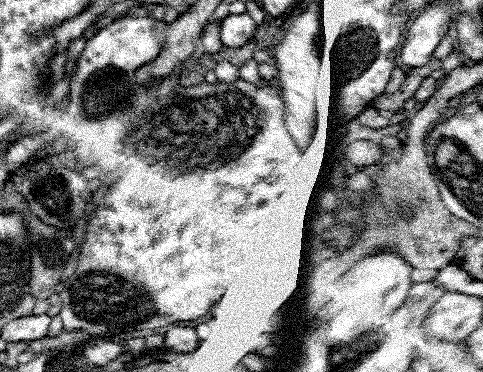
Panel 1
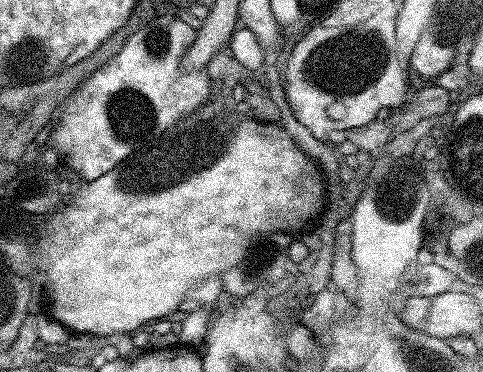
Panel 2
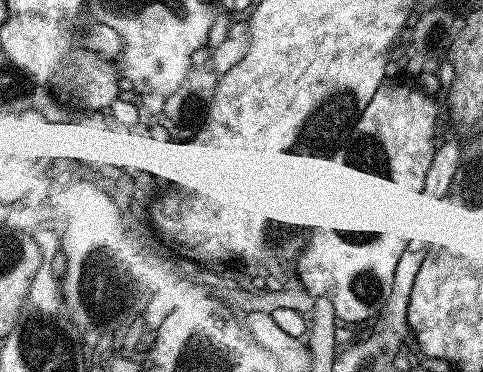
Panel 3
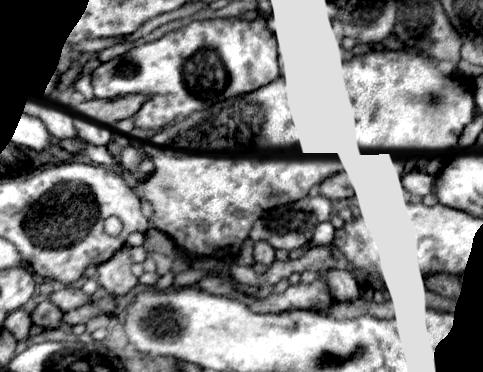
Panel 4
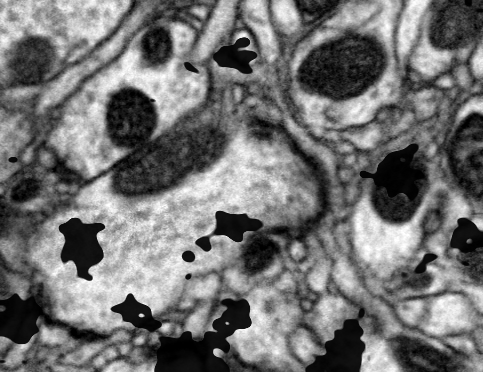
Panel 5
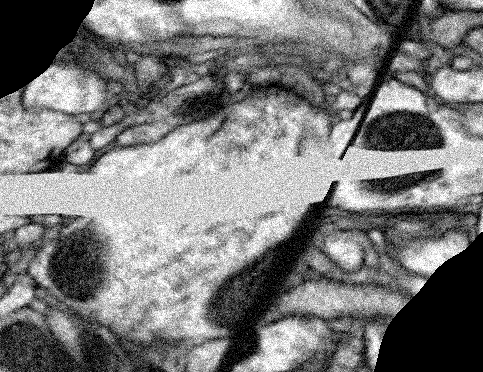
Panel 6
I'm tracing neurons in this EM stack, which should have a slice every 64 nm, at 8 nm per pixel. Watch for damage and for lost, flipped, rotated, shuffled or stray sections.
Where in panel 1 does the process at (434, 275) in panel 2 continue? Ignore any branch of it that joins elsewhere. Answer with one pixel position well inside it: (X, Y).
(457, 280)

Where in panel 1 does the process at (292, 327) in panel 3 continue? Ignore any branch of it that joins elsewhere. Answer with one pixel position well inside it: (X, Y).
(236, 30)

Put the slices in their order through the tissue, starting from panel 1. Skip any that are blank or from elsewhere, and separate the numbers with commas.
1, 6, 4, 2, 5, 3

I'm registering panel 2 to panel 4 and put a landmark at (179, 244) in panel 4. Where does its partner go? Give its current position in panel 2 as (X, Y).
(325, 177)

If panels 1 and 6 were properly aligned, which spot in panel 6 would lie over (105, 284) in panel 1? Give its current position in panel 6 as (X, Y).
(92, 275)

